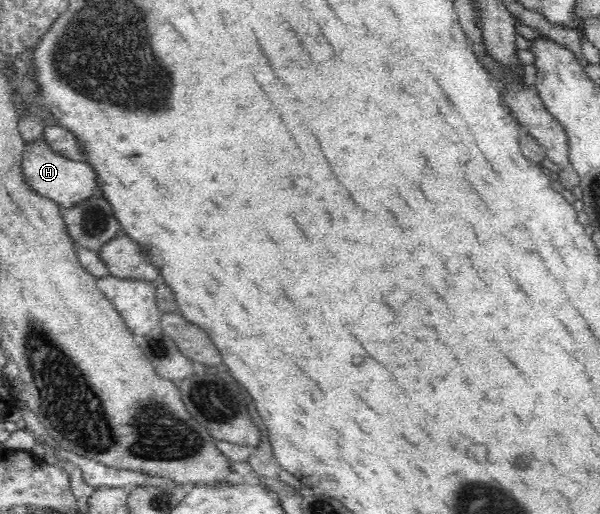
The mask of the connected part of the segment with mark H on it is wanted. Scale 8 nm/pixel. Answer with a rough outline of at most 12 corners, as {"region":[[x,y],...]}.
{"region":[[41,137],[23,151],[27,183],[62,209],[98,185],[90,163]]}

